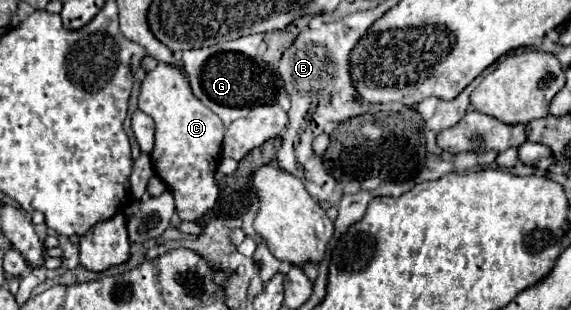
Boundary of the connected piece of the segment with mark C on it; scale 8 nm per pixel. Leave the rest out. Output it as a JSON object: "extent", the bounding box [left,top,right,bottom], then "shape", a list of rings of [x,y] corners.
{"extent":[138,63,226,221],"shape":[[[158,63],[146,73],[140,85],[138,109],[150,115],[156,123],[156,143],[154,151],[150,153],[156,175],[172,191],[180,219],[198,221],[214,207],[218,199],[214,171],[222,157],[222,139],[226,131],[224,123],[216,113],[212,113],[194,97],[184,73],[164,63]]]}

